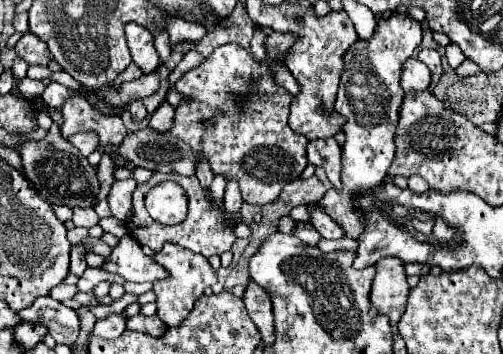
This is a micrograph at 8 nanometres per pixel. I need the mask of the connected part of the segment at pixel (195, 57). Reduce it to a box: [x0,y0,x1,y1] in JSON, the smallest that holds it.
[169,51,205,87]

